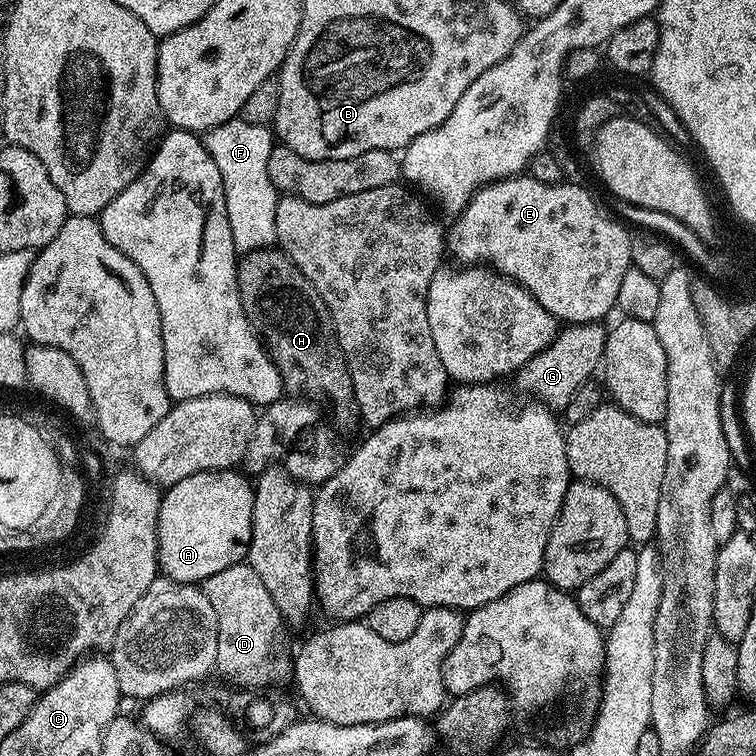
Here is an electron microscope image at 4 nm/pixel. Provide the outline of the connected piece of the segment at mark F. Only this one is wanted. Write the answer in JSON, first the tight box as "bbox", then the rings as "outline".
{"bbox":[203,118,278,254],"outline":[[[239,118],[228,120],[222,126],[214,126],[203,133],[204,145],[214,158],[214,166],[218,166],[218,174],[222,174],[222,186],[226,198],[226,218],[230,218],[230,238],[234,238],[237,253],[243,254],[271,248],[276,244],[276,227],[274,214],[278,193],[270,182],[270,174],[266,171],[266,162],[270,162],[270,150],[274,147],[274,132],[269,125],[255,125]]]}

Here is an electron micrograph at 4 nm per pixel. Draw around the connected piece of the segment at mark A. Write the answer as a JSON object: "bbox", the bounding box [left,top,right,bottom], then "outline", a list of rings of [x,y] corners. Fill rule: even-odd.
{"bbox":[156,470,254,585],"outline":[[[221,470],[218,472],[199,472],[198,474],[190,474],[190,478],[182,478],[182,482],[174,482],[167,485],[163,489],[160,498],[160,509],[158,510],[158,526],[156,533],[158,534],[158,554],[156,555],[156,563],[159,571],[163,573],[167,579],[177,580],[179,584],[199,585],[206,578],[210,578],[210,574],[218,574],[218,570],[226,570],[230,566],[241,563],[247,557],[248,547],[250,546],[250,538],[252,537],[252,519],[254,518],[254,484],[251,479],[243,471],[240,470]]]}

